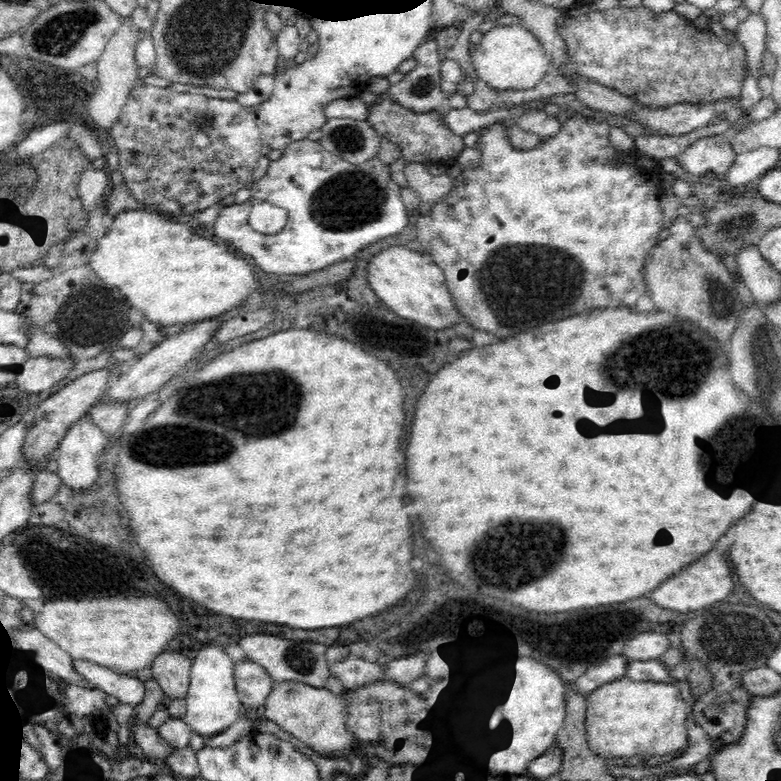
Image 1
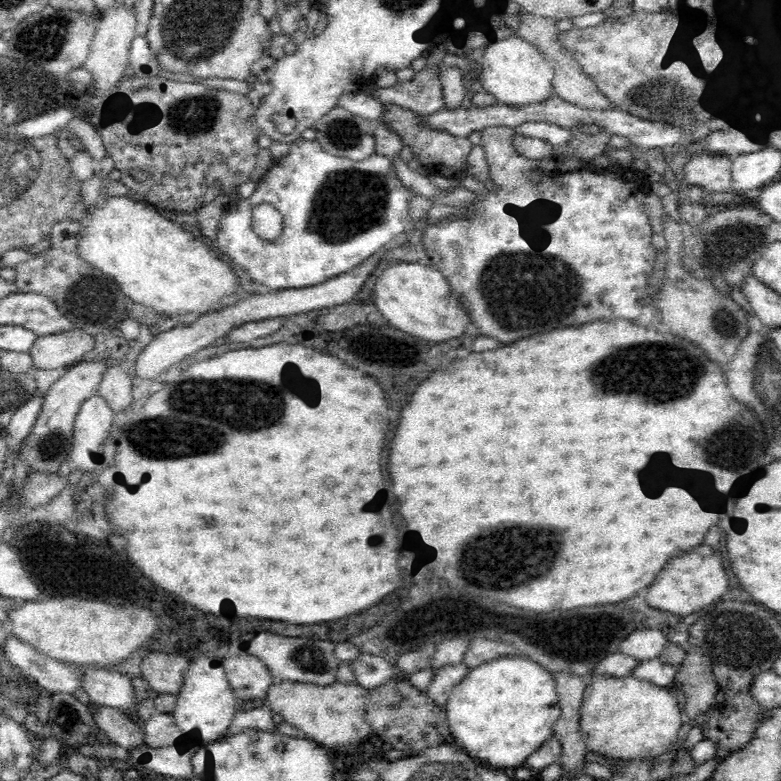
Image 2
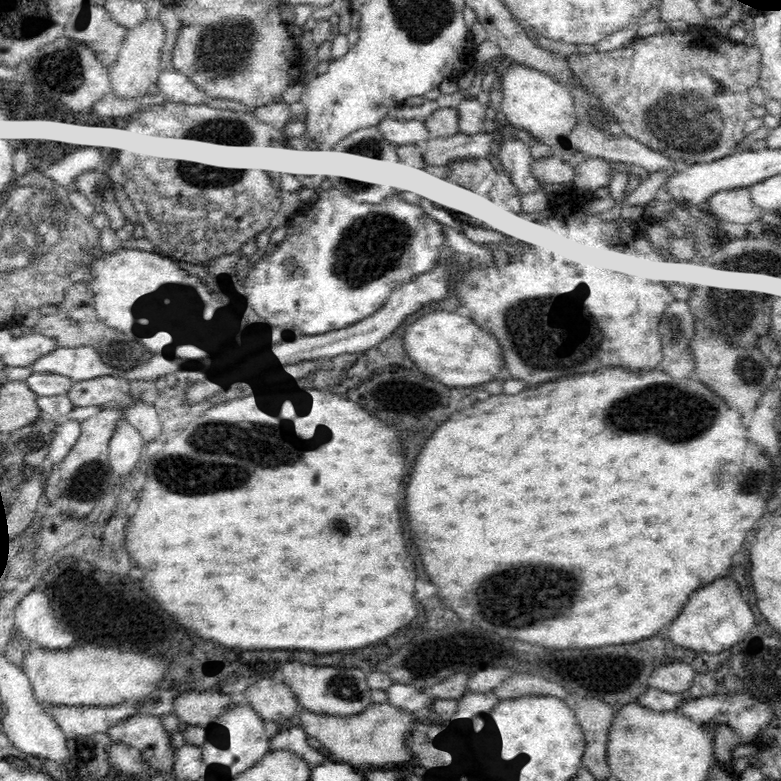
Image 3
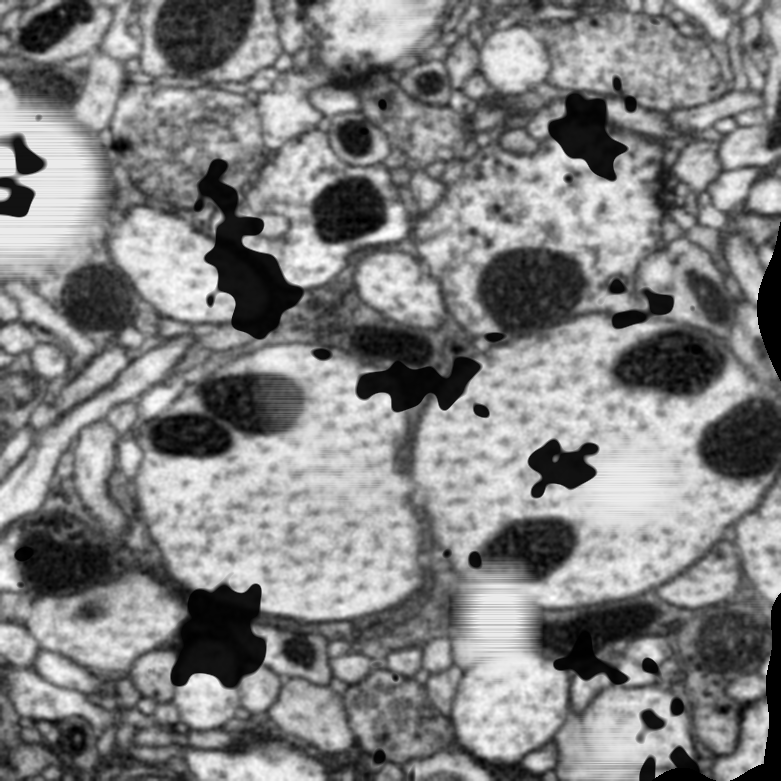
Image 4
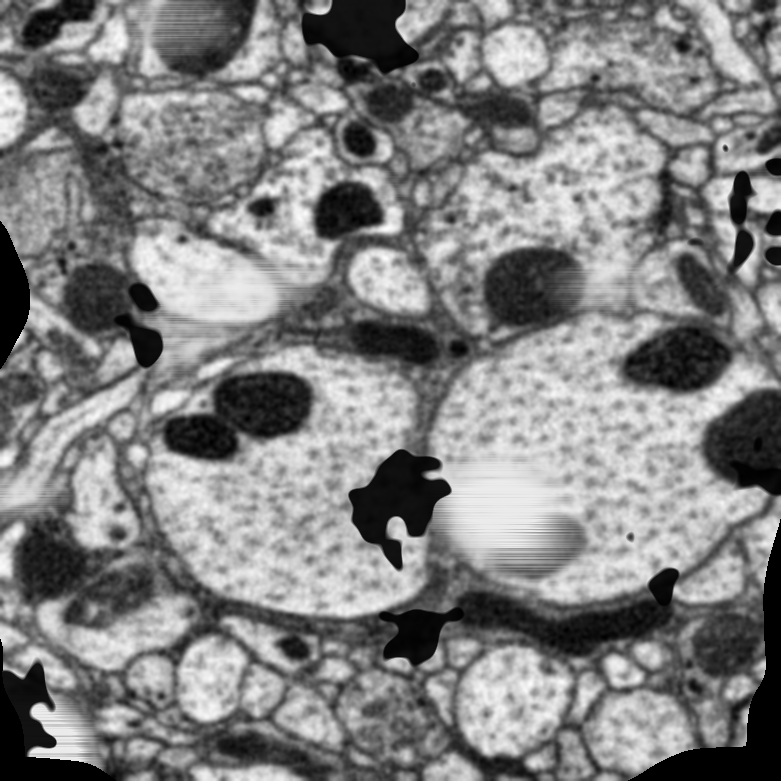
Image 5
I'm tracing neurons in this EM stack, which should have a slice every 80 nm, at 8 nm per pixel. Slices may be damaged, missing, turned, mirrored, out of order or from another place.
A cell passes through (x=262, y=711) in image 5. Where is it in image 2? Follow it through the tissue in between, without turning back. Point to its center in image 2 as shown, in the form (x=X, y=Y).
(x=250, y=682)

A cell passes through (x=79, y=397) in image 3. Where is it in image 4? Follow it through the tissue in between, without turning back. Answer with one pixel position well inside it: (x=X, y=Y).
(x=48, y=361)

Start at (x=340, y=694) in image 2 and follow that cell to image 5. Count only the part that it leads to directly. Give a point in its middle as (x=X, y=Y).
(x=305, y=715)

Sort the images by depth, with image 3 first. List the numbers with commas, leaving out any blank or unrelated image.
3, 2, 1, 4, 5

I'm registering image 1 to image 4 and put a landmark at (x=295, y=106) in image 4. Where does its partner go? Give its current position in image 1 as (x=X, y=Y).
(x=294, y=115)

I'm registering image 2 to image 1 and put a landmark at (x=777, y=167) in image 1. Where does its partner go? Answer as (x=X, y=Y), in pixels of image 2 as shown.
(x=772, y=178)

